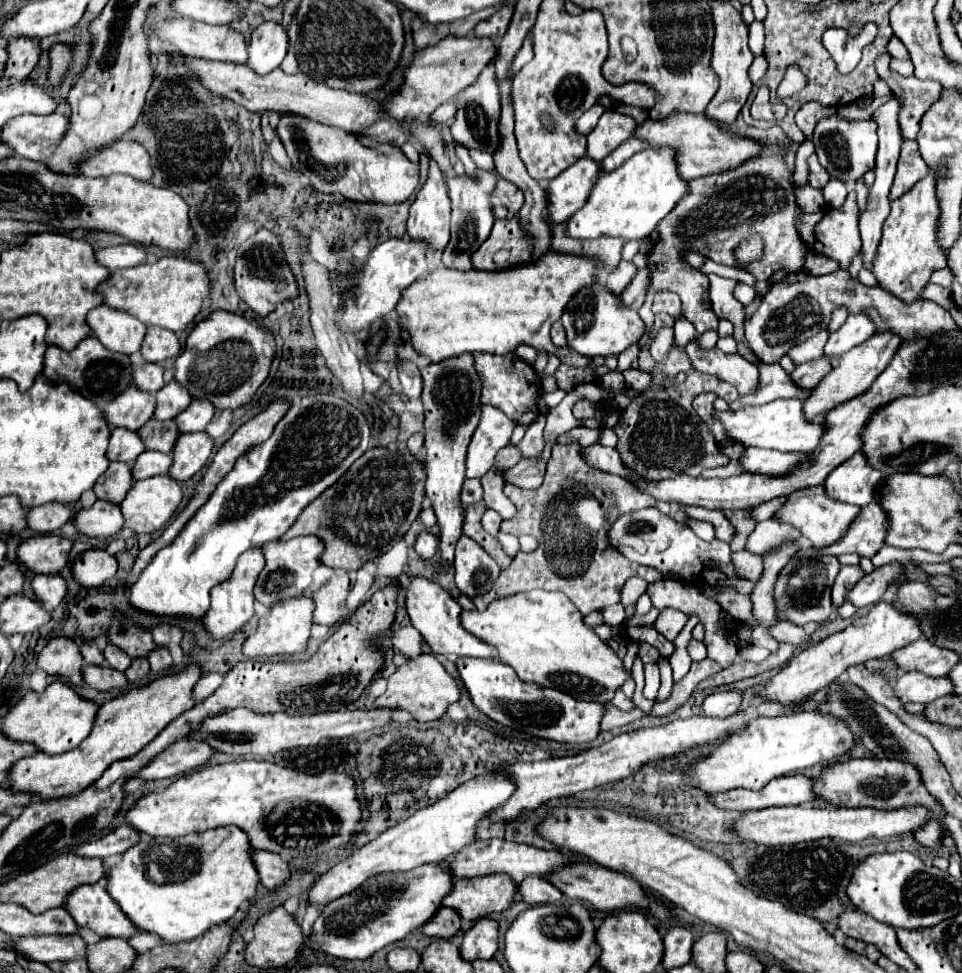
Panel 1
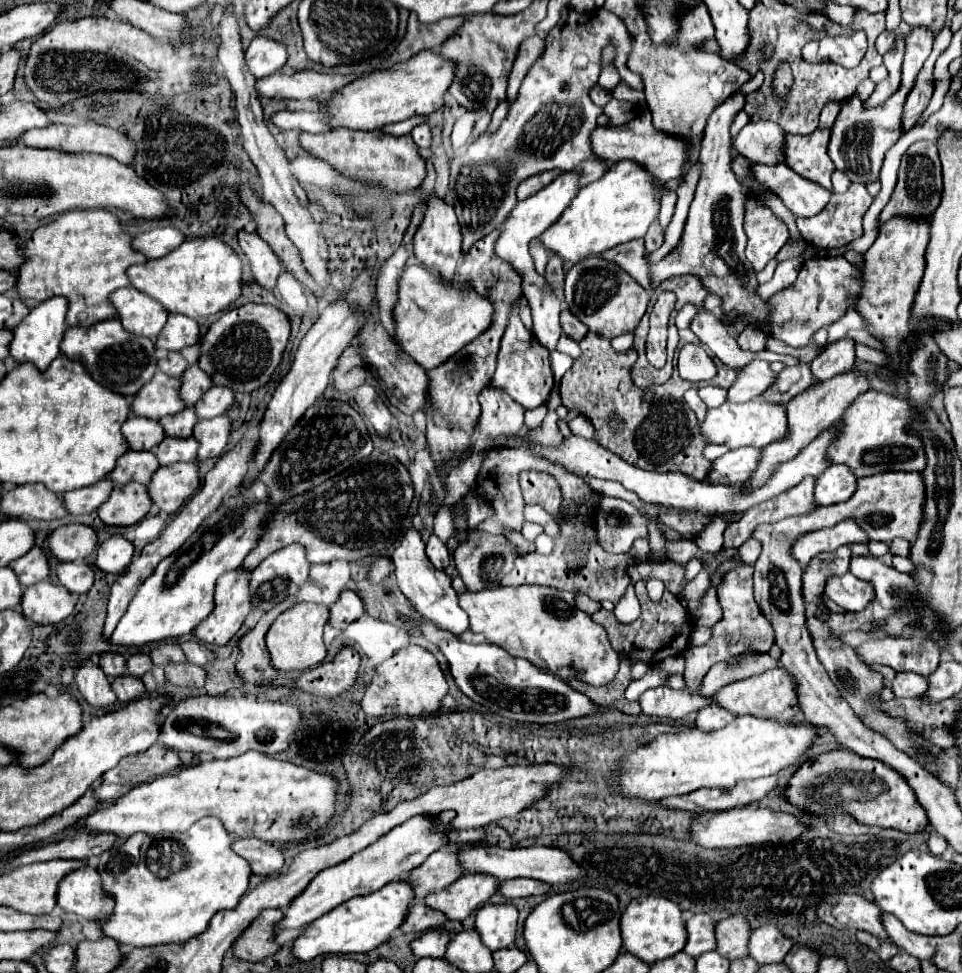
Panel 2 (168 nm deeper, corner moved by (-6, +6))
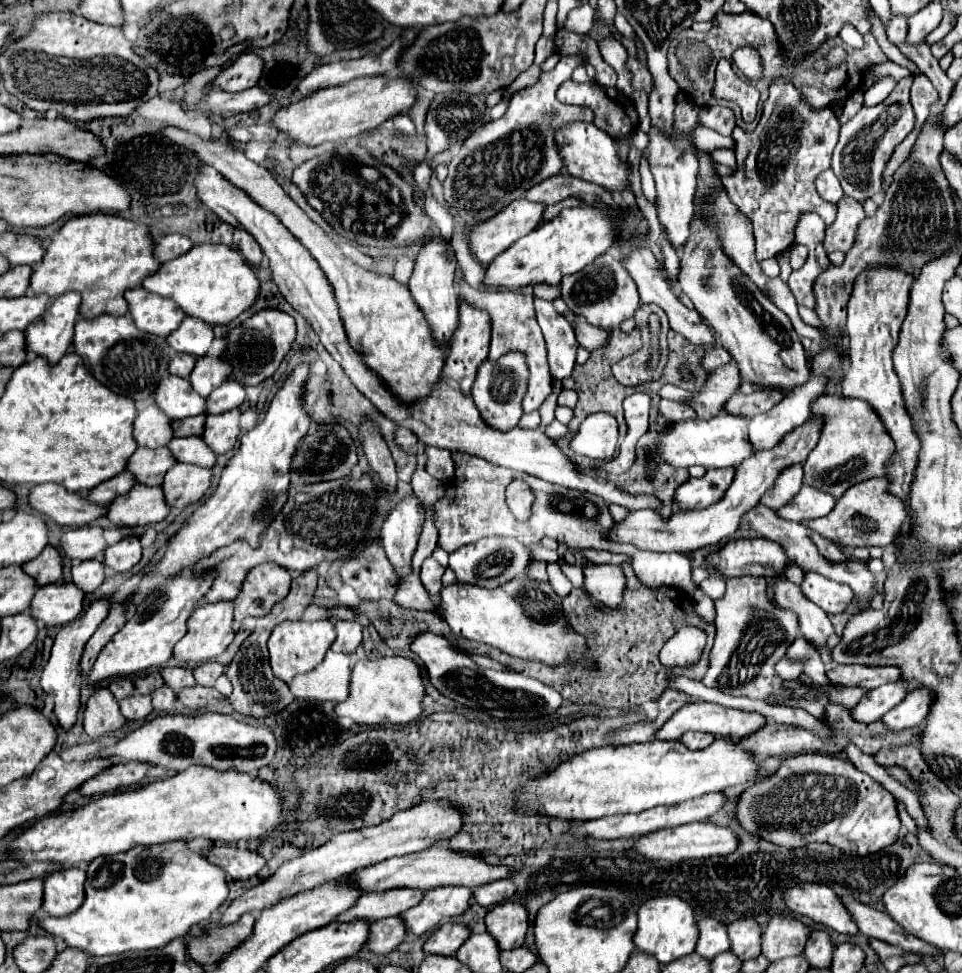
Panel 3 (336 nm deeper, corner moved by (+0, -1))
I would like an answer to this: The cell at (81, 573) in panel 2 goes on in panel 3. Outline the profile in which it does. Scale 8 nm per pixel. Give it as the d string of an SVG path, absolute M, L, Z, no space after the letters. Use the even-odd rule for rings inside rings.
M94 558L94 560L86 560L78 566L72 566L72 582L84 590L86 594L94 592L106 578L106 572L104 572L104 564Z

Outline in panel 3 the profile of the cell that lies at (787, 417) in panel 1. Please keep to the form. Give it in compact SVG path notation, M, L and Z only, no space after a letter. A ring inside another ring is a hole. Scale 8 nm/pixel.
M722 414L710 420L694 418L684 422L670 422L668 432L660 436L656 448L660 458L674 468L690 468L690 466L702 466L706 470L728 468L738 466L742 460L752 456L752 444L748 440L748 420L730 414Z

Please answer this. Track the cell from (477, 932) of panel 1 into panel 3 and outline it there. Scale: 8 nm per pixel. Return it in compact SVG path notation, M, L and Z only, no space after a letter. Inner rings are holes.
M518 902L498 904L486 914L486 926L502 950L518 948L528 932L528 910Z

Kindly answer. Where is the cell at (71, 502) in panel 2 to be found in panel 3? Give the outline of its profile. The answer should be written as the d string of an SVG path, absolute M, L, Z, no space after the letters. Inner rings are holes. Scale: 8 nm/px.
M124 470L124 472L120 472L118 476L114 476L114 478L102 482L102 484L98 484L94 490L88 492L88 496L90 496L90 500L96 502L96 504L108 504L108 502L112 502L116 496L122 496L122 494L130 492L130 488L132 488L134 484L136 484L134 474L128 472L128 470Z

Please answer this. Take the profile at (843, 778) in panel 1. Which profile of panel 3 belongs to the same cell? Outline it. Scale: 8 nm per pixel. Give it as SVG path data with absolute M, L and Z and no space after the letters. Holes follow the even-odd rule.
M802 754L782 760L780 768L764 780L746 788L736 804L734 818L752 836L764 838L784 848L802 848L810 842L826 842L848 856L868 856L898 840L900 820L894 796L868 774L860 772L850 760L832 754Z

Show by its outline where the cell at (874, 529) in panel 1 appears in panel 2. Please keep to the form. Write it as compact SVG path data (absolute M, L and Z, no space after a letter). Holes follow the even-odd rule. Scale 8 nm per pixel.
M848 519L842 521L840 525L806 533L796 541L792 555L802 563L802 567L806 567L806 563L818 553L832 551L842 545L854 545L854 543L868 543L868 535L864 535L864 531L856 525L856 521Z

